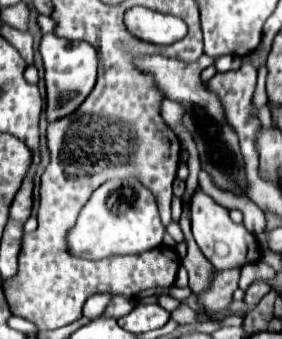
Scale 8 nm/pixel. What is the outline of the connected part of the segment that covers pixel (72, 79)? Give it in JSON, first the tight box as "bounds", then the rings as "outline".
{"bounds":[40,34,96,120],"outline":[[[44,34],[40,40],[40,56],[44,62],[44,80],[46,80],[46,120],[60,120],[88,98],[96,84],[96,50],[88,42],[70,42],[54,34]]]}

